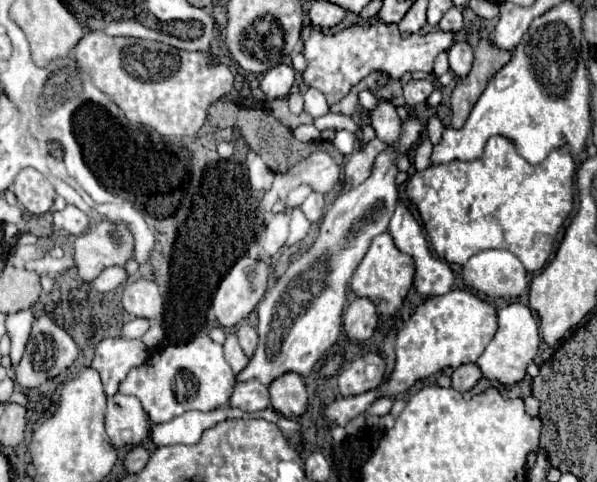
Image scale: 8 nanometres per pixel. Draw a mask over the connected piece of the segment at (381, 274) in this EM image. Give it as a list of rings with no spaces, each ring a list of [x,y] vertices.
[[[388,231],[376,235],[372,239],[372,245],[368,249],[368,253],[364,255],[362,263],[358,265],[358,269],[354,271],[350,289],[358,295],[358,297],[368,297],[376,303],[378,313],[380,313],[380,323],[392,319],[398,309],[402,307],[402,301],[408,293],[408,289],[412,287],[412,279],[414,279],[414,261],[410,255],[404,255],[392,241],[392,235]]]

